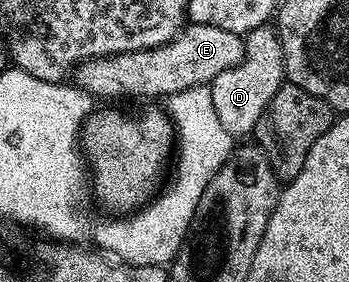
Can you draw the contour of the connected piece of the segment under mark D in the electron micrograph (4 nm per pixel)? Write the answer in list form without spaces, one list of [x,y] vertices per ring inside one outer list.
[[[265,24],[255,30],[250,31],[249,34],[245,35],[244,41],[246,43],[246,51],[244,56],[240,60],[240,64],[236,64],[232,68],[228,68],[228,72],[220,72],[220,76],[216,76],[210,82],[210,95],[212,96],[212,108],[216,108],[216,116],[220,119],[220,124],[224,124],[224,128],[228,128],[228,132],[235,136],[241,136],[241,134],[250,134],[258,126],[258,121],[266,114],[266,109],[270,106],[270,101],[278,94],[278,89],[281,88],[282,82],[284,86],[284,79],[286,78],[286,65],[284,64],[284,52],[282,51],[282,45],[278,39],[278,31],[273,25]]]

